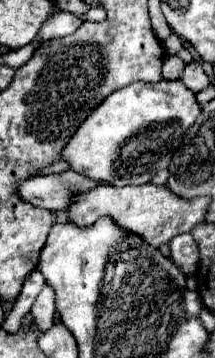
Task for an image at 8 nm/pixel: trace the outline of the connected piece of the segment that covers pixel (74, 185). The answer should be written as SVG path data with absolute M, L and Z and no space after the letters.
M64 171L60 175L46 175L46 177L32 177L18 185L18 195L22 201L42 207L48 211L66 211L70 199L76 191L86 191L96 187L92 179L78 175L76 171Z

